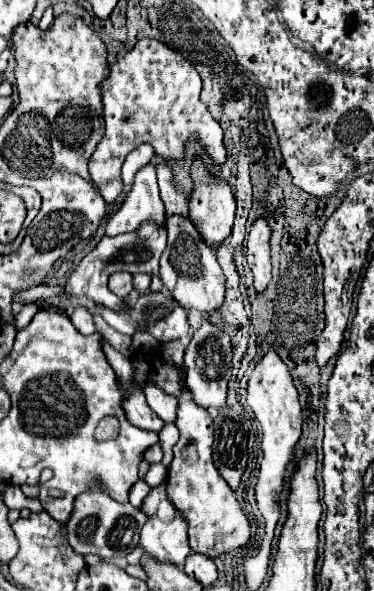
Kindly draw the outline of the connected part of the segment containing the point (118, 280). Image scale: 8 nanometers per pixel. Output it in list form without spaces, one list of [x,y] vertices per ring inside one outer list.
[[[112,273],[108,279],[108,287],[112,293],[126,297],[132,291],[132,275],[130,273]]]

